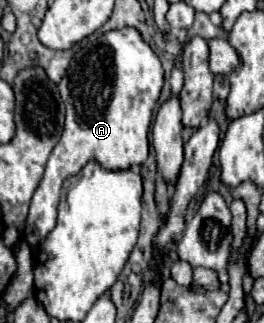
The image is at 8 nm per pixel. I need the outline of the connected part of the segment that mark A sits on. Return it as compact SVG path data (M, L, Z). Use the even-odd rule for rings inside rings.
M122 28L116 32L96 34L96 36L90 36L86 42L82 42L82 46L76 50L70 62L66 76L58 84L60 98L66 106L66 124L64 124L60 142L54 146L46 162L46 172L42 176L42 182L30 200L30 212L28 212L26 230L24 230L30 242L34 242L32 238L36 236L42 244L48 232L52 232L52 228L56 226L56 208L60 200L62 182L70 176L76 176L90 160L96 160L106 170L128 170L132 166L144 164L144 160L148 158L148 130L152 122L152 112L158 102L162 84L164 84L164 70L160 66L160 60L148 48L148 44L140 40L140 34L134 28Z

